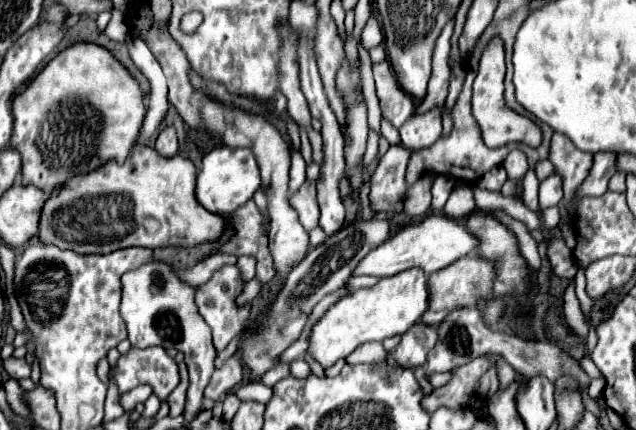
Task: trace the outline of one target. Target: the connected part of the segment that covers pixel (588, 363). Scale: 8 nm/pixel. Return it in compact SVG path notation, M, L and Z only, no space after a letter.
M585 356L582 359L578 360L578 363L591 379L600 377L603 378L602 373L598 370L597 366L588 356Z

